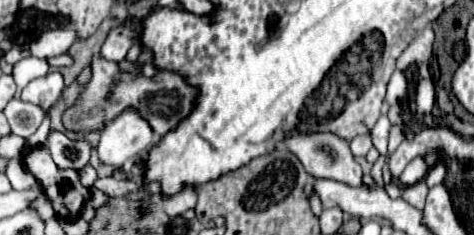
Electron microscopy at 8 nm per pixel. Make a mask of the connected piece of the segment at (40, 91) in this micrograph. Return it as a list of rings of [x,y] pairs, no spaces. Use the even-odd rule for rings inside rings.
[[[50,72],[44,78],[28,82],[22,90],[22,100],[24,102],[36,102],[36,104],[44,106],[44,110],[48,110],[60,98],[62,88],[64,88],[62,74],[60,72]]]

